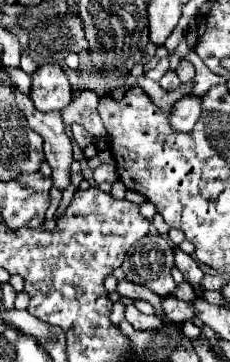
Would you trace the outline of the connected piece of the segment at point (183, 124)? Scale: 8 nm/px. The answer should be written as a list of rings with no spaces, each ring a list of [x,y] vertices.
[[[185,96],[175,102],[169,124],[175,132],[189,132],[193,130],[199,116],[201,116],[201,98]]]

